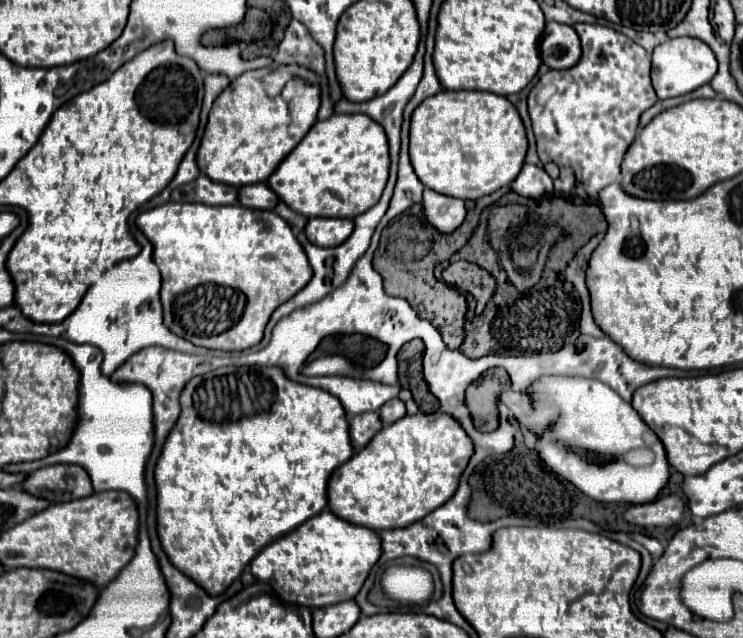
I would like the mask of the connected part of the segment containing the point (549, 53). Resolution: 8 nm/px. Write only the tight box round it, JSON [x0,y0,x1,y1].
[539,22,581,70]

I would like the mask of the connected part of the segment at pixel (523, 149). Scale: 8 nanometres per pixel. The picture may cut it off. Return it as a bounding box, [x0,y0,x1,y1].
[409,90,527,200]

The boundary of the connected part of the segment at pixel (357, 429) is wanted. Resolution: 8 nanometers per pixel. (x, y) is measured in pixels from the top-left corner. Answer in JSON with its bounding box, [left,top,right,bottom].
[349,412,383,452]

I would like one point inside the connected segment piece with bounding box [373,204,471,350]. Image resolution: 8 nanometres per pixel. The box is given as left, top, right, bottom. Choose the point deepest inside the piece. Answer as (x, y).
(408, 254)

